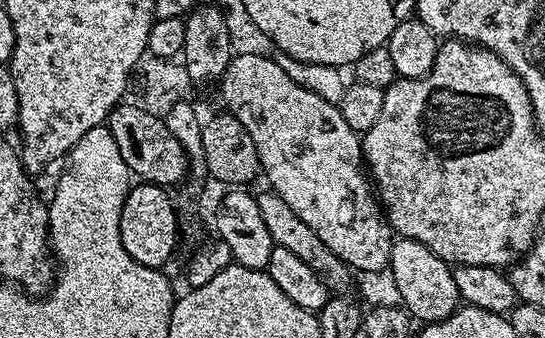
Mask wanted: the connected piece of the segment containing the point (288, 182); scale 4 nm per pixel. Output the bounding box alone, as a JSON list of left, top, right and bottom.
[217,55,393,272]

